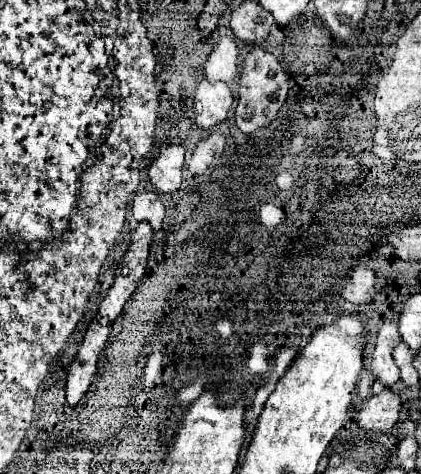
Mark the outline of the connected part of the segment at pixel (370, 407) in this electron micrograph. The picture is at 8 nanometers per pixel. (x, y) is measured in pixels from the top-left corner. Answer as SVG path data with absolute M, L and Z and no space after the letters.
M383 389L379 395L373 395L363 403L355 421L363 429L389 431L397 425L401 411L403 405L399 393L395 393L393 389Z

